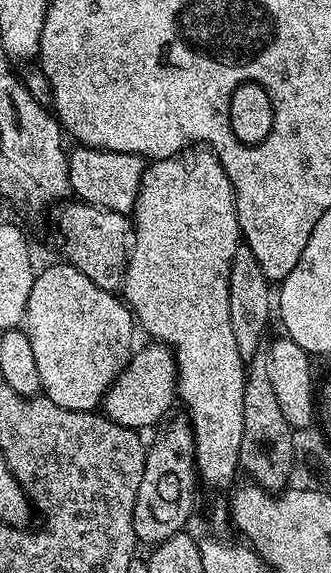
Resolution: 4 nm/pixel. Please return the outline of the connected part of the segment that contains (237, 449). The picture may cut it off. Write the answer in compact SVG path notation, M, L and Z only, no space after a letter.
M189 148L183 154L175 154L173 158L162 158L153 161L144 171L144 184L140 187L140 196L134 207L134 241L128 251L128 264L122 275L122 298L135 321L149 335L149 339L171 346L176 356L176 372L178 375L178 398L188 411L186 417L192 423L192 434L196 440L196 468L199 477L208 486L220 490L223 486L231 487L237 481L236 474L240 470L240 453L242 452L242 396L244 395L244 375L246 360L238 352L238 343L234 340L234 328L230 328L230 268L236 255L241 249L242 235L238 216L236 215L236 201L230 180L220 163L220 157L207 148Z

